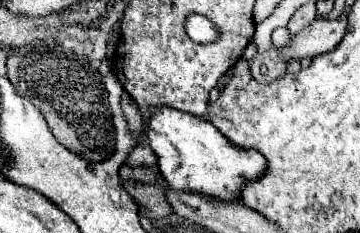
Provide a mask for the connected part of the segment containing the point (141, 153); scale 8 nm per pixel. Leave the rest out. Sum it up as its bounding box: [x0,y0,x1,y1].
[126,144,156,168]

